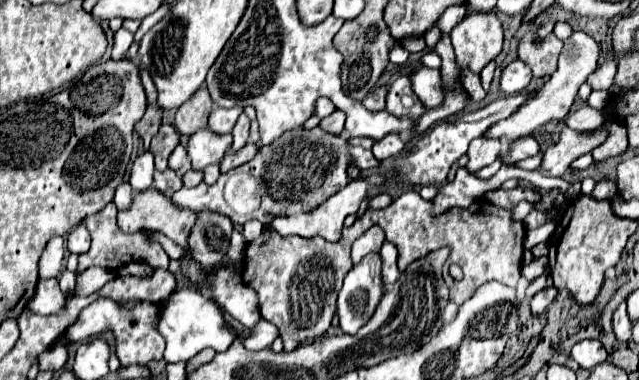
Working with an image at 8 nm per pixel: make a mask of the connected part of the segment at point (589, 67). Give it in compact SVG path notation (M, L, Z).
M573 31L573 35L569 39L565 39L563 51L559 55L559 67L551 75L551 81L547 81L539 91L535 91L535 95L531 95L513 115L509 115L507 119L503 119L503 121L495 123L493 127L489 127L483 133L483 137L487 137L487 139L505 137L509 143L513 143L517 139L529 137L537 127L543 127L551 119L563 119L569 113L569 109L571 109L571 105L573 105L573 101L577 97L579 87L597 69L599 53L601 53L601 45L591 35L587 35L585 31Z

